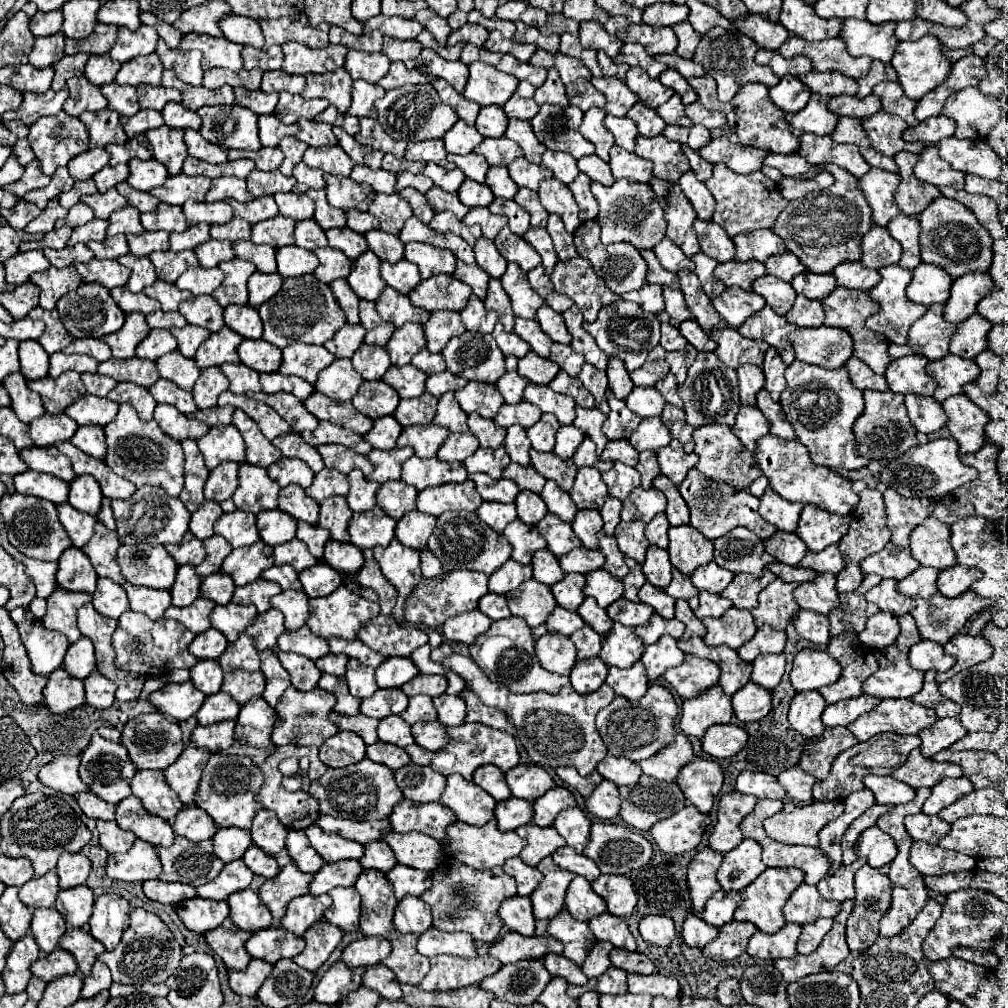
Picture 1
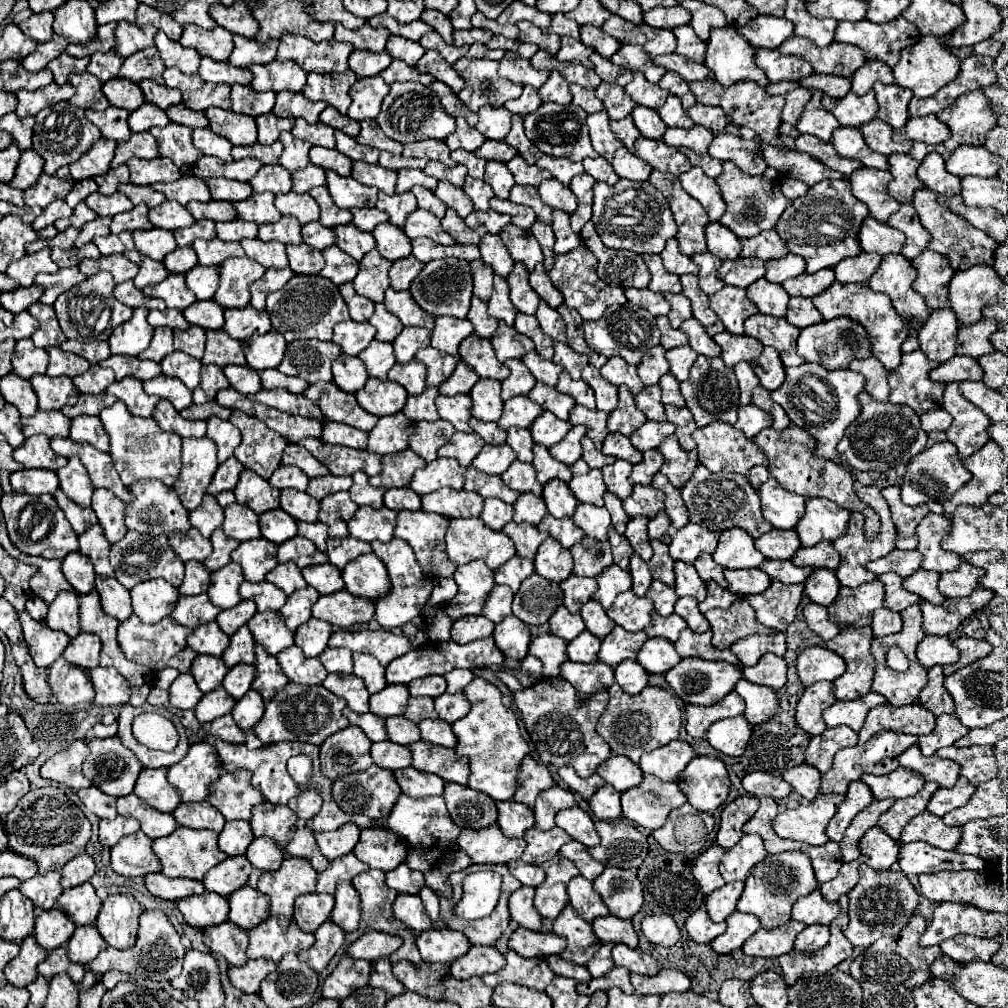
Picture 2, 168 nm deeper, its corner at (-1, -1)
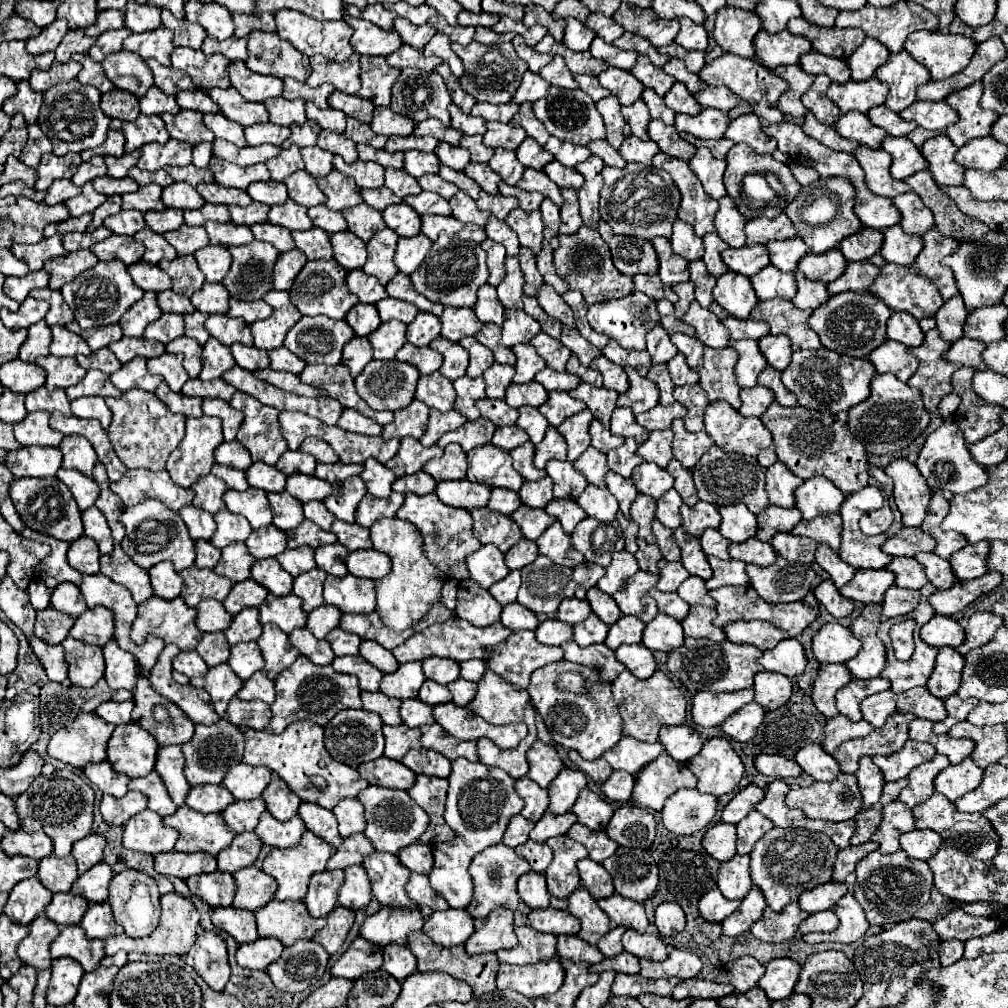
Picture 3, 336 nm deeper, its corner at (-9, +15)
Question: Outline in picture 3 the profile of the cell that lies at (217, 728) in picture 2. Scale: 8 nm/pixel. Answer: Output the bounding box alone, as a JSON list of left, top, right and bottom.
[225,698,271,730]

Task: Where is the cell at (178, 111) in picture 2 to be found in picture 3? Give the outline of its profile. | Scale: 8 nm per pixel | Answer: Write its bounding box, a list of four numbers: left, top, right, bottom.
[175,90,219,114]

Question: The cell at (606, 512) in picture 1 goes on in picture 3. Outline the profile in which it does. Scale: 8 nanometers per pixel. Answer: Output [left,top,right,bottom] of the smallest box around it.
[605,472,637,518]

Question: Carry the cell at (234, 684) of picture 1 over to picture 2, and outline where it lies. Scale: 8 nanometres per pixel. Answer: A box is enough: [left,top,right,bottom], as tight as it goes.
[223,664,255,700]

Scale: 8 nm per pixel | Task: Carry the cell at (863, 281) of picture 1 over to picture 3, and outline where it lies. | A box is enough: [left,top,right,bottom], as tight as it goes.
[839,228,883,262]

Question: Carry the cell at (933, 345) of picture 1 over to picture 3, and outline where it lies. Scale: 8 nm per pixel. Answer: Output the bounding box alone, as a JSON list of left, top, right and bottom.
[935,294,969,342]

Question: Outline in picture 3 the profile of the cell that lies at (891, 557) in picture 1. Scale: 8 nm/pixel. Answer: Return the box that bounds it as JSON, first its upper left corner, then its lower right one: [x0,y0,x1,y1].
[883,528,935,556]

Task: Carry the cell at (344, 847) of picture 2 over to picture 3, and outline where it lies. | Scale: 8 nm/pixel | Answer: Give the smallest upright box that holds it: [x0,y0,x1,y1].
[333,798,365,838]

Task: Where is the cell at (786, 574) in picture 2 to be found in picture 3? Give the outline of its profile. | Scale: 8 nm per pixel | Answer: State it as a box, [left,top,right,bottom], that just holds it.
[771,532,817,564]

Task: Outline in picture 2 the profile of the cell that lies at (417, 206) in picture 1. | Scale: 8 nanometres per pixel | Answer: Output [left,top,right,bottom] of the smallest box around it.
[411,186,447,218]

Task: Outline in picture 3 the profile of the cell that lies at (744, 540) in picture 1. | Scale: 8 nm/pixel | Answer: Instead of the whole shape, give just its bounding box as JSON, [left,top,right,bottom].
[719,504,757,544]

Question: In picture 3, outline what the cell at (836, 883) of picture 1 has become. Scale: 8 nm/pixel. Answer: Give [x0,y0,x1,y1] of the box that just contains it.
[833,842,879,882]

